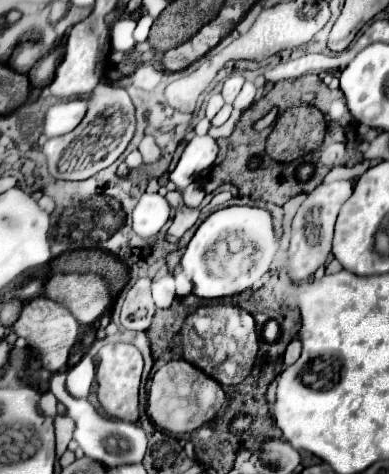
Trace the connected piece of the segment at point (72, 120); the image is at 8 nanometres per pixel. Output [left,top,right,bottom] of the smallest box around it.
[43,98,87,138]

